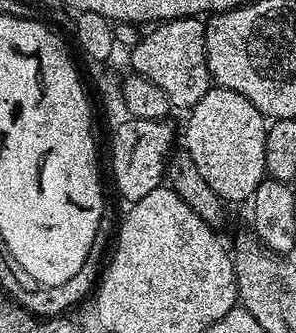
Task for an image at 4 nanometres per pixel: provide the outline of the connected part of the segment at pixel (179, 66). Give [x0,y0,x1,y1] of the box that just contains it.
[129,17,213,110]

